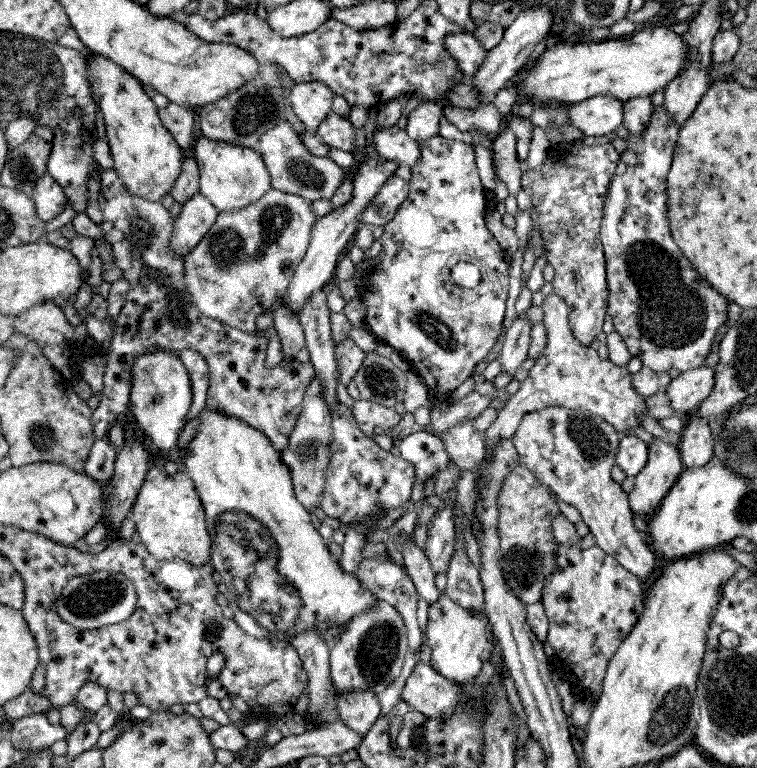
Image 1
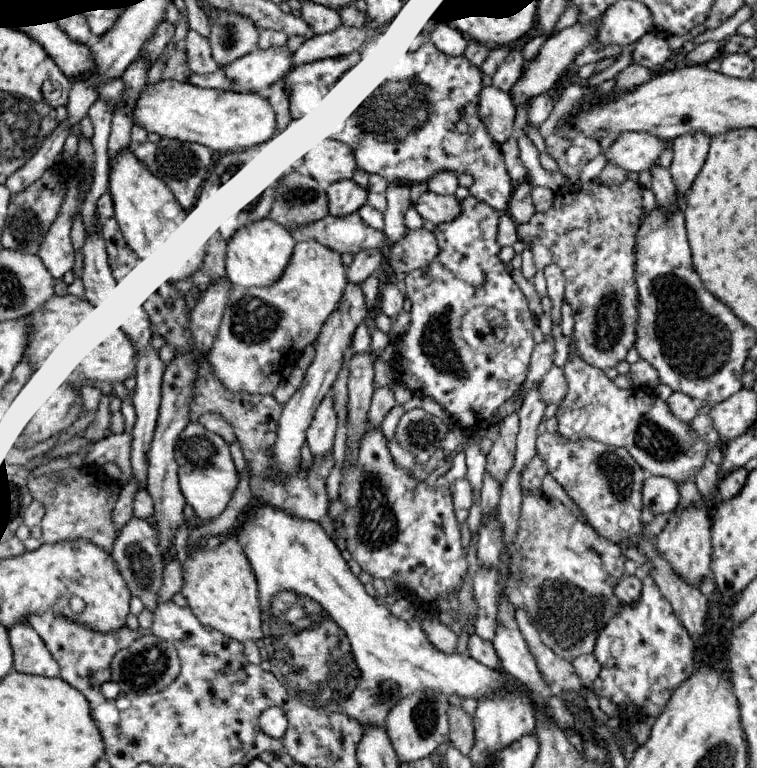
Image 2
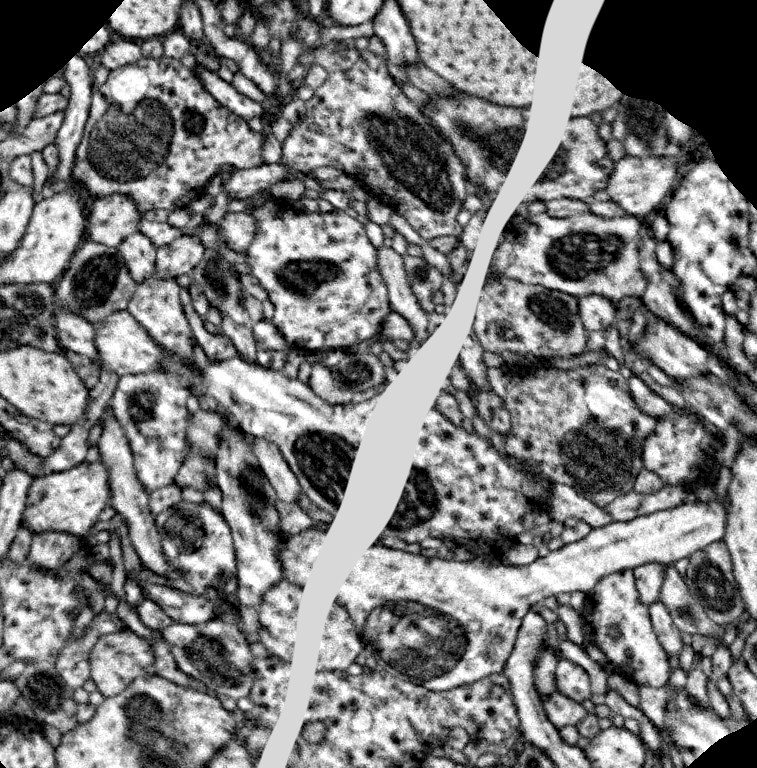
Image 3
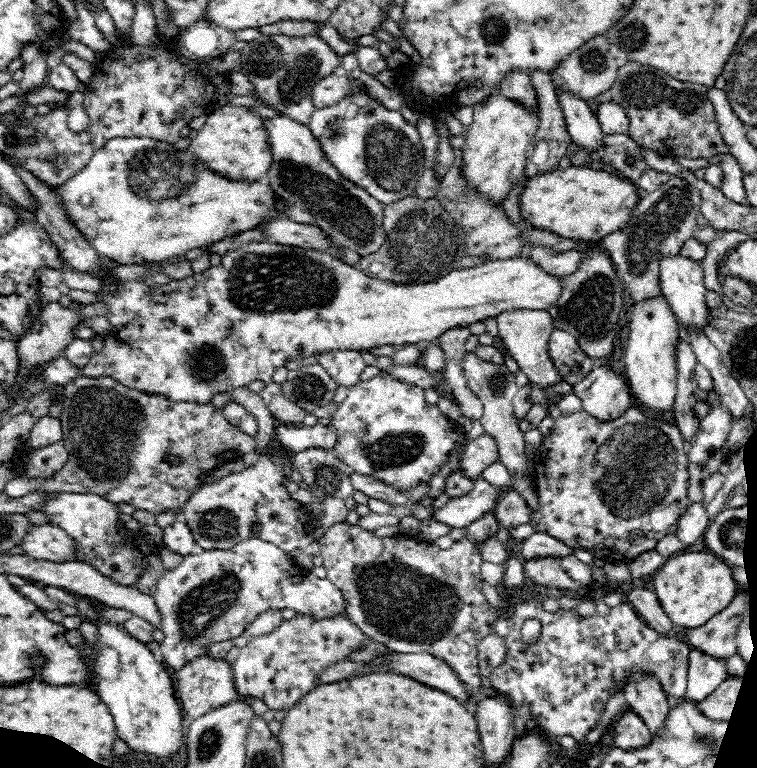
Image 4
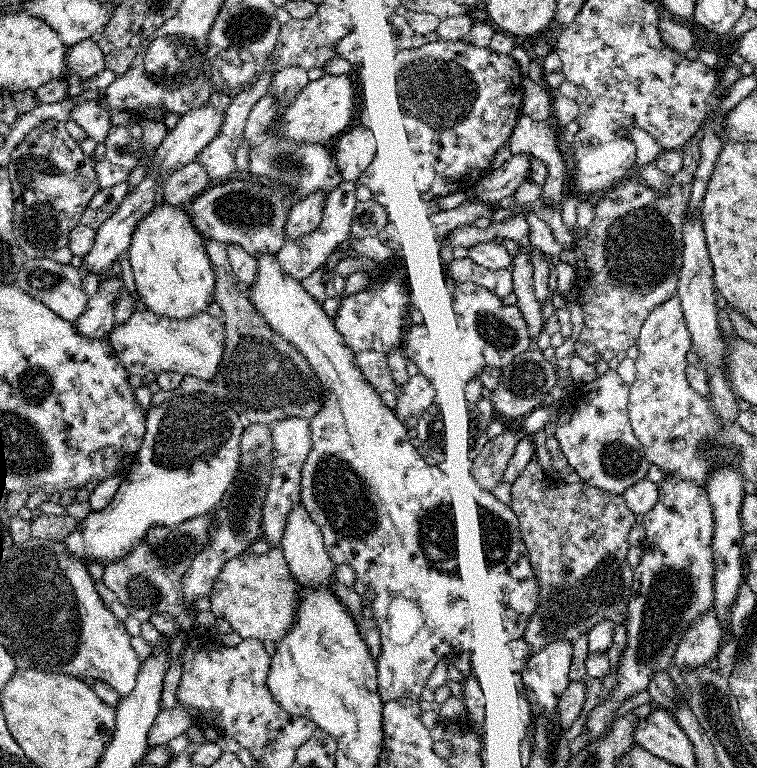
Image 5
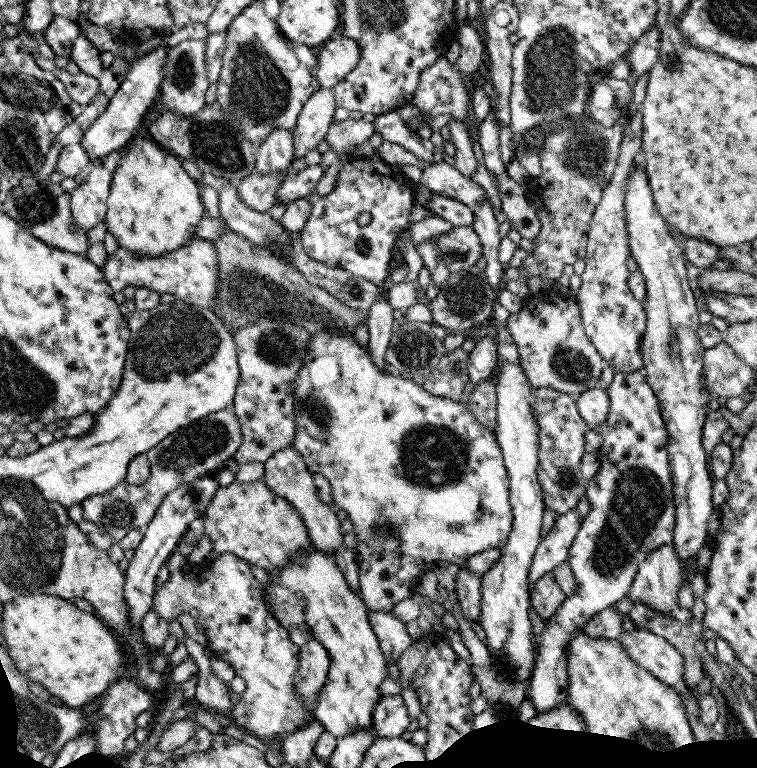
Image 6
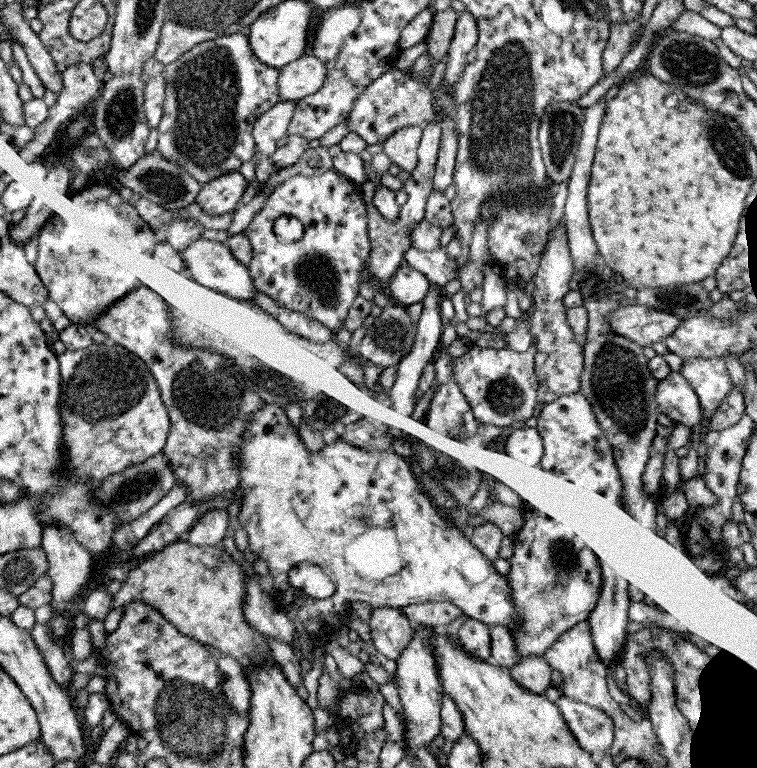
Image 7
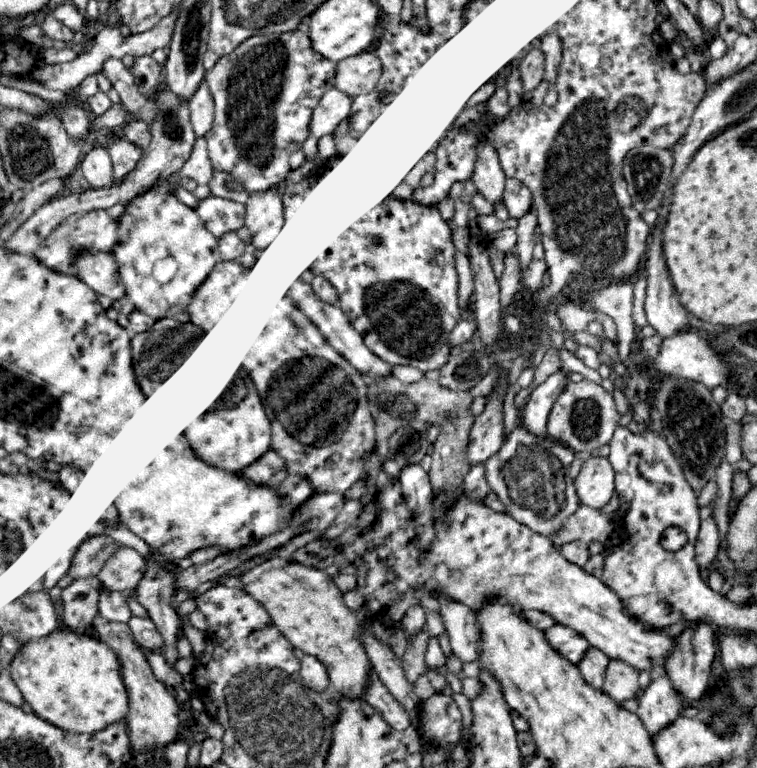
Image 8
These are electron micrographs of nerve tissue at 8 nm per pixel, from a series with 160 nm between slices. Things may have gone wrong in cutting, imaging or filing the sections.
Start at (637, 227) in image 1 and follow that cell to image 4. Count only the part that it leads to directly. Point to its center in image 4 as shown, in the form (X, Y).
(279, 667)

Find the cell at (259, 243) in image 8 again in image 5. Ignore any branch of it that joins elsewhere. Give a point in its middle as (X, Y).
(305, 214)

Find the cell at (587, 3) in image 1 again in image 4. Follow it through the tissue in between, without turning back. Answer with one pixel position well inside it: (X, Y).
(629, 729)

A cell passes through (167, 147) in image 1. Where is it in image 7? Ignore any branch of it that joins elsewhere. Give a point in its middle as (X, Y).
(87, 256)

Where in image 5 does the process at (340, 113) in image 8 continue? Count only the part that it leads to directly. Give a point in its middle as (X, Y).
(299, 259)

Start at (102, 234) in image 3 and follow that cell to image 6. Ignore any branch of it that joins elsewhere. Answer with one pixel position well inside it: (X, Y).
(334, 61)

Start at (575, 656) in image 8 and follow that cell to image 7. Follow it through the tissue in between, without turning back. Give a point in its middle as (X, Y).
(474, 638)

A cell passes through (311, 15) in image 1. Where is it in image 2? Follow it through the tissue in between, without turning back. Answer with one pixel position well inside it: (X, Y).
(262, 68)

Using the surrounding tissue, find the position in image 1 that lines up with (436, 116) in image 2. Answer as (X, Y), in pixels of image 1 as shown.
(425, 67)

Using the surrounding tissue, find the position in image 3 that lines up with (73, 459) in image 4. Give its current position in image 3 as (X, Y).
(642, 443)

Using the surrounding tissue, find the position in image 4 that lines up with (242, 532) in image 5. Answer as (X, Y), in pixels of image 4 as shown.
(284, 170)

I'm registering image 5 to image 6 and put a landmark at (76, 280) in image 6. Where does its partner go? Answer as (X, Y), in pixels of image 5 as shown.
(99, 358)

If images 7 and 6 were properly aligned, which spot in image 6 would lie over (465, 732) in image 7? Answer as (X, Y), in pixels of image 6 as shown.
(548, 674)

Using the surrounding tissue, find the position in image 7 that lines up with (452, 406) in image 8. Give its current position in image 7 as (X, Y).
(365, 376)

